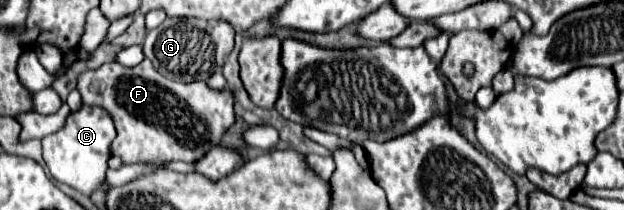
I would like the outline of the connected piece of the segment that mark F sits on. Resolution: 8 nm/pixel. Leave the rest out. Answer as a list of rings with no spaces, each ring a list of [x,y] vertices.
[[[146,58],[142,64],[128,68],[120,62],[102,64],[96,70],[86,70],[78,76],[78,90],[82,94],[82,100],[86,106],[100,106],[114,116],[114,126],[118,136],[112,142],[112,154],[120,156],[124,164],[132,162],[172,162],[172,160],[184,160],[194,162],[202,158],[210,148],[214,148],[222,134],[234,124],[234,98],[228,90],[210,90],[204,82],[174,82],[164,78],[152,62]]]

